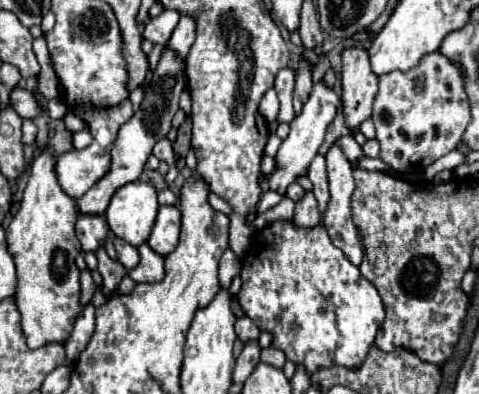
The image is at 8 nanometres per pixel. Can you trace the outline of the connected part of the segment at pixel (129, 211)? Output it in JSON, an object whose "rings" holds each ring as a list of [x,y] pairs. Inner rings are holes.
{"rings":[[[132,181],[112,195],[106,219],[116,237],[138,247],[150,237],[156,213],[156,187],[144,181]]]}

